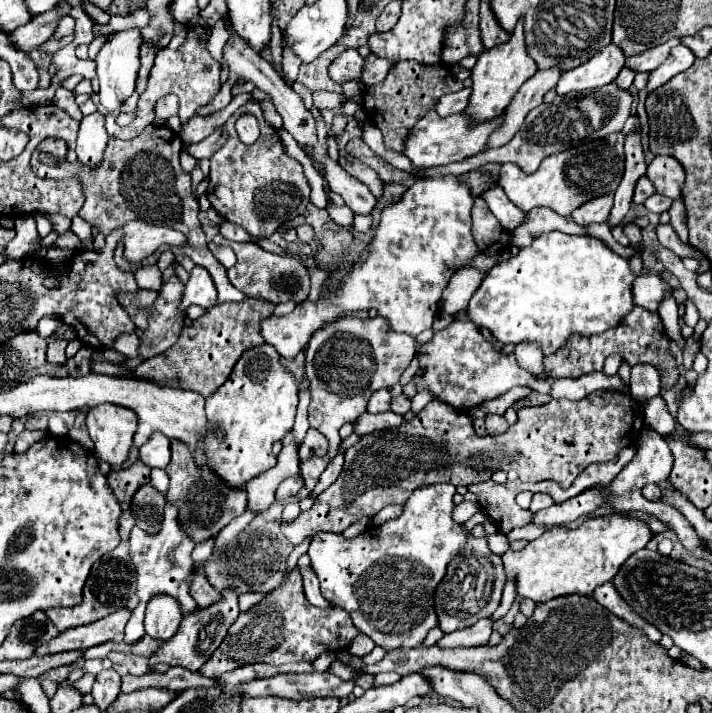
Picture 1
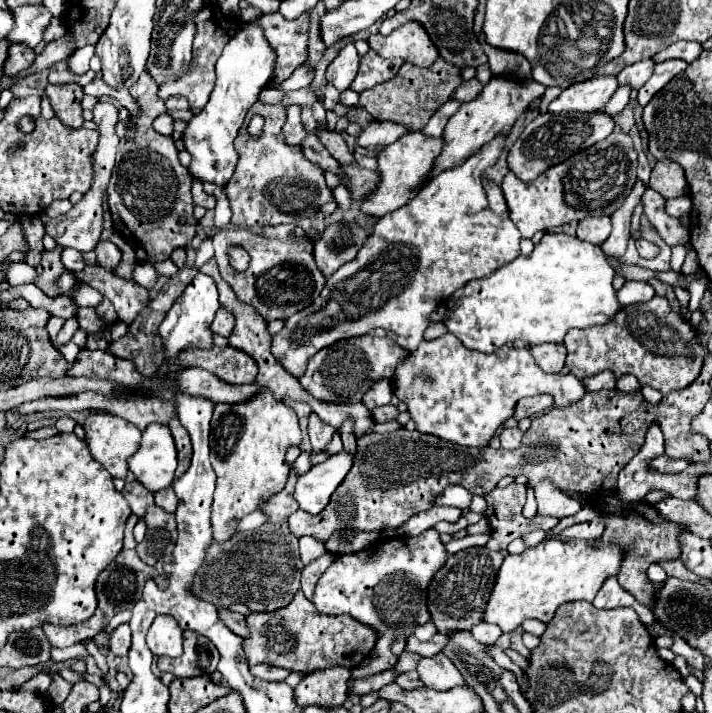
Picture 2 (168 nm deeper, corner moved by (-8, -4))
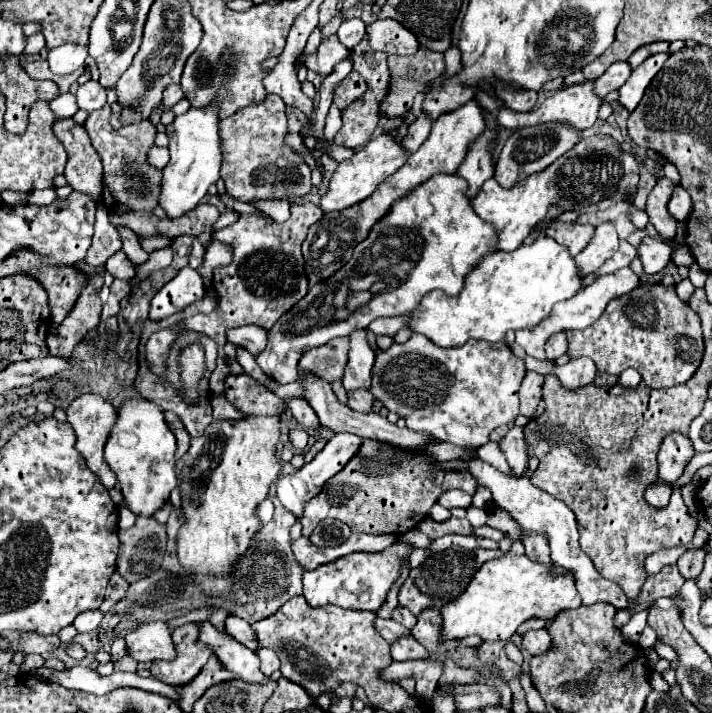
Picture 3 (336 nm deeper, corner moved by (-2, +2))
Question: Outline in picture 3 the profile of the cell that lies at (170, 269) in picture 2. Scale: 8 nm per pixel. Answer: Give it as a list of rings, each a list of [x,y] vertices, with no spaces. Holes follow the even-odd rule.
[[[120,226],[118,232],[120,232],[120,238],[122,238],[122,242],[124,242],[122,250],[126,252],[126,256],[128,256],[136,266],[144,264],[144,262],[148,260],[148,252],[142,250],[142,246],[140,246],[138,238],[134,236],[134,232],[132,232],[130,228],[126,228],[126,226]]]

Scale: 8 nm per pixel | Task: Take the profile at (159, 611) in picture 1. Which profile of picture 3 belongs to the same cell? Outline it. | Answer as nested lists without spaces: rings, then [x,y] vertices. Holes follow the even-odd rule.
[[[148,622],[126,634],[128,654],[138,662],[174,660],[172,632],[166,622]]]

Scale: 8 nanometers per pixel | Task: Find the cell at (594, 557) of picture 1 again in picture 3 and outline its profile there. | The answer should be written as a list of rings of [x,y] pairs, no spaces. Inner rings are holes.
[[[502,556],[486,562],[466,592],[454,602],[442,606],[444,636],[466,638],[470,634],[482,636],[482,640],[508,640],[516,628],[530,618],[554,618],[560,610],[578,608],[580,596],[576,590],[576,578],[570,570],[558,572],[554,564],[546,566],[524,556]]]

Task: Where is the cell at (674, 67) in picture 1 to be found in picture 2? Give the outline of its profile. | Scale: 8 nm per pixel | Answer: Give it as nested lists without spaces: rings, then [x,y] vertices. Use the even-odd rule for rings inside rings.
[[[666,60],[666,62],[660,62],[656,64],[654,68],[654,74],[650,76],[650,80],[638,90],[638,104],[640,106],[646,106],[650,102],[650,98],[662,90],[676,74],[680,74],[682,70],[686,70],[686,62],[682,60]]]

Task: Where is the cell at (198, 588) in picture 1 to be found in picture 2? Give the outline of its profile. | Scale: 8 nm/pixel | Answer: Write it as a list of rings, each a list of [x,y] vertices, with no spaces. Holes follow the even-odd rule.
[[[220,608],[218,610],[218,616],[220,616],[220,620],[234,632],[234,634],[238,634],[238,636],[250,636],[250,632],[248,632],[248,628],[246,628],[246,616],[242,616],[242,614],[236,614],[236,612],[230,612],[228,608]]]

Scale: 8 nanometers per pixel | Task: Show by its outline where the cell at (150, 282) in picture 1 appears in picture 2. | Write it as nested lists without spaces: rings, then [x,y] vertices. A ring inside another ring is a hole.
[[[136,262],[134,264],[134,270],[132,270],[132,280],[138,284],[138,286],[150,286],[150,282],[148,282],[148,274],[156,274],[154,272],[154,268],[152,268],[152,264],[148,264],[148,262]]]

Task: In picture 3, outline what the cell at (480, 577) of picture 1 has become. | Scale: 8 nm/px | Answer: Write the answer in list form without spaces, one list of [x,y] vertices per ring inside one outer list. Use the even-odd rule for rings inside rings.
[[[444,550],[440,554],[434,554],[426,558],[424,564],[410,570],[398,592],[398,602],[406,606],[414,616],[420,616],[420,610],[426,610],[428,606],[440,608],[444,606],[444,602],[452,602],[452,598],[464,594],[468,582],[472,580],[472,574],[476,574],[482,564],[498,556],[502,556],[500,550]]]

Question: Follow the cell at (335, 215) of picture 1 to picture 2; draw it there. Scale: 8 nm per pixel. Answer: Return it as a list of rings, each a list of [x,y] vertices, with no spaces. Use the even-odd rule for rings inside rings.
[[[252,104],[250,112],[246,114],[246,122],[240,128],[236,138],[236,148],[240,154],[238,168],[230,182],[226,184],[226,192],[230,198],[232,208],[232,224],[240,228],[252,226],[276,226],[276,224],[296,224],[314,218],[318,208],[324,202],[334,200],[330,188],[324,182],[322,168],[312,164],[300,146],[288,146],[284,140],[282,126],[286,122],[286,106],[284,104]],[[254,114],[264,118],[264,128],[258,138],[248,134],[248,122]],[[298,178],[298,182],[294,182]]]

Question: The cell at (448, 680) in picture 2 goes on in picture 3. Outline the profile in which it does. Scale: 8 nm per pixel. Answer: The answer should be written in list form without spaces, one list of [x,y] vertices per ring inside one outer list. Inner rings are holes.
[[[412,636],[394,642],[390,648],[392,648],[392,658],[394,660],[402,660],[404,662],[404,660],[428,658],[428,652],[424,650],[424,646],[420,646],[420,642],[416,642]]]

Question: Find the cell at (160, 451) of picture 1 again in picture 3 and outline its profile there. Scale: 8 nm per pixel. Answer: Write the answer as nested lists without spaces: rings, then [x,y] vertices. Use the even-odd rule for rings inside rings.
[[[142,398],[126,400],[120,406],[118,420],[104,448],[104,458],[116,472],[122,496],[136,516],[152,516],[168,500],[170,490],[176,486],[174,450],[176,438],[166,426],[160,406]]]

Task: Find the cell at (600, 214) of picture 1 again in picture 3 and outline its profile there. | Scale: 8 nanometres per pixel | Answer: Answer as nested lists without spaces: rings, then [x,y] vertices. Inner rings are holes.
[[[560,222],[560,224],[550,226],[546,234],[556,238],[556,242],[564,244],[570,250],[570,254],[576,256],[592,240],[594,226],[592,224],[576,224],[576,222],[570,222],[570,224]]]

